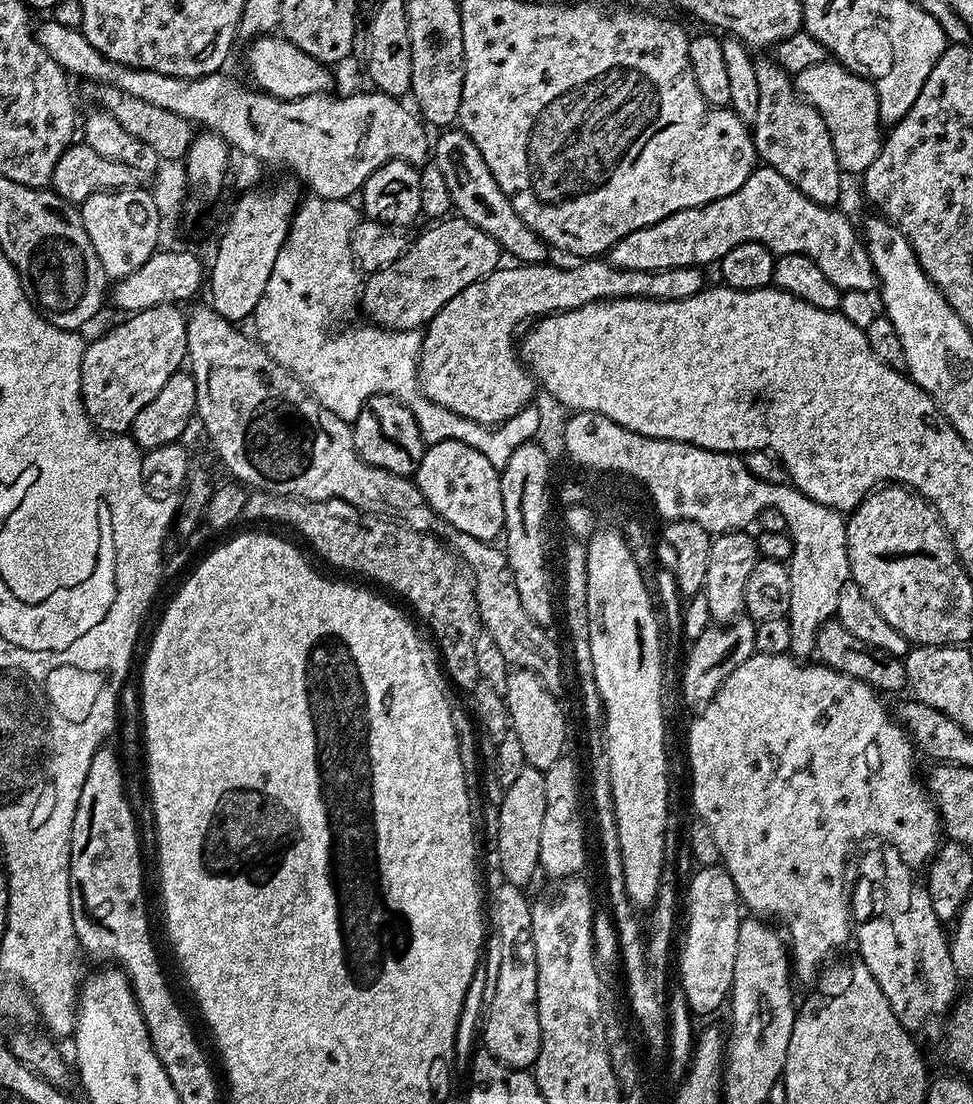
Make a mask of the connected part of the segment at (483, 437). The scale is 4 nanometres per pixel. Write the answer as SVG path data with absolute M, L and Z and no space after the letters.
M309 195L307 199L305 204L301 203L297 207L292 217L288 237L282 250L278 250L274 270L270 270L270 282L266 282L266 290L256 307L255 339L263 344L274 362L281 364L287 372L303 382L313 398L338 418L355 422L362 406L371 396L395 396L414 414L425 445L437 444L443 440L466 442L466 446L474 446L478 454L486 454L487 460L498 470L502 470L510 462L510 454L514 454L518 446L529 443L535 437L532 435L540 428L539 410L536 406L526 407L495 430L470 418L462 418L438 406L420 391L418 369L422 336L419 331L394 332L371 322L356 324L353 328L336 328L351 314L355 304L357 307L358 297L362 292L362 273L352 256L352 231L362 216L351 199L327 200L313 195Z

